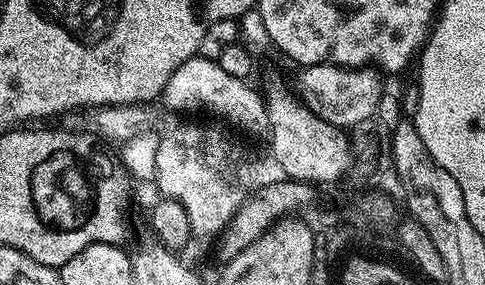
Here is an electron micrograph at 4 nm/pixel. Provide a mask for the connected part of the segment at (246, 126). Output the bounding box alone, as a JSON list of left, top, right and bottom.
[162,56,269,137]

